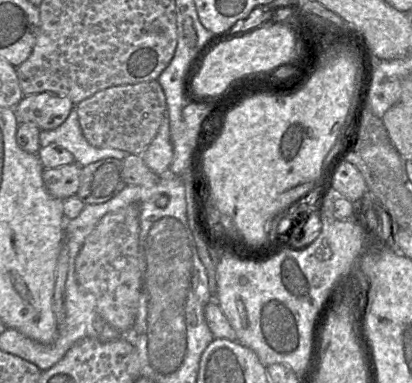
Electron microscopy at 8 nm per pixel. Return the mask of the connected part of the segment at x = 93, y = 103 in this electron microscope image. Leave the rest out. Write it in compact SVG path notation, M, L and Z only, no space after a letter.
M157 80L112 86L75 105L82 133L96 148L114 148L129 153L123 160L123 178L127 186L152 187L160 177L144 162L141 154L149 146L166 115L166 98Z

